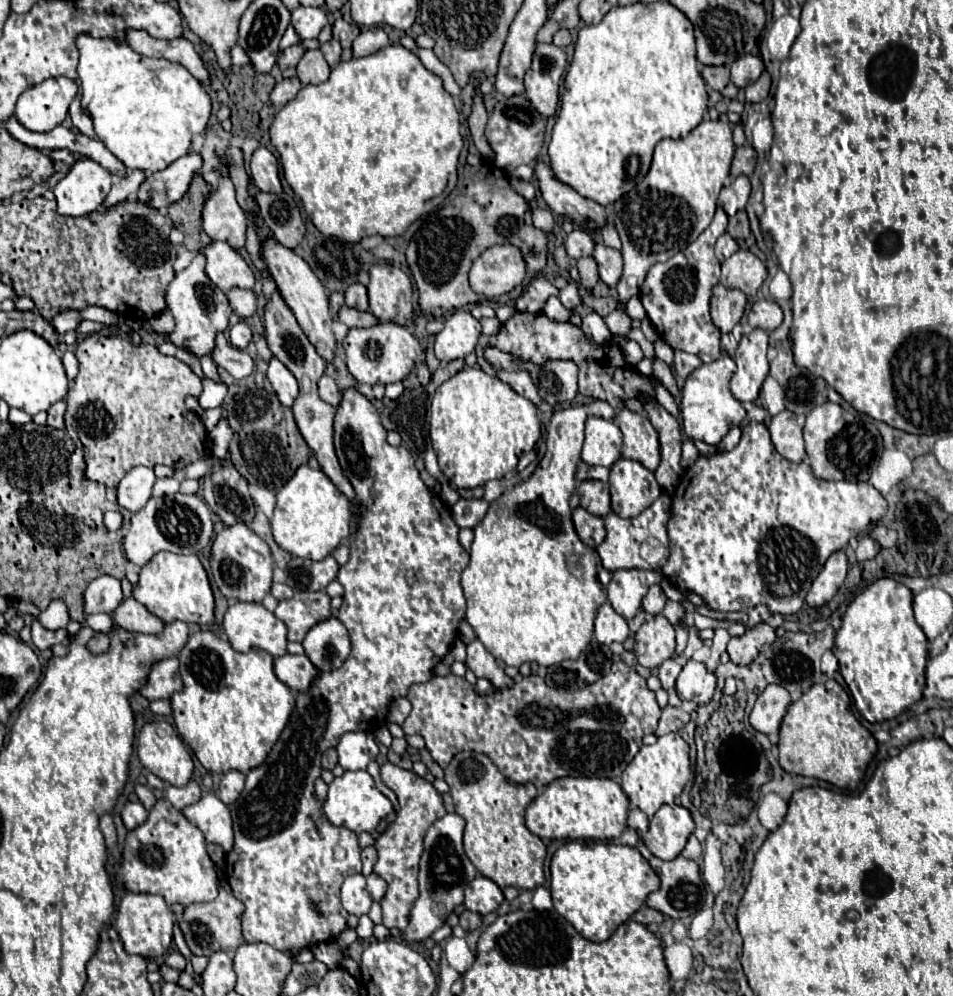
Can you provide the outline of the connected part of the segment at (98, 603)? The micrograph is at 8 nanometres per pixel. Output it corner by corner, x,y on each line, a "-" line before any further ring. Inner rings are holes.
100,575
96,577
86,593
84,593
84,611
86,613
98,613
98,611
108,611
112,615
116,607
124,601
122,589
120,589
120,579
112,575

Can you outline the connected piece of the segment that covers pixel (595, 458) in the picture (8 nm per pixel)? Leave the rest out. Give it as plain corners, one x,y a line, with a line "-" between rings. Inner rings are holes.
602,417
586,419
586,439
582,447
582,461
588,465
610,467
620,459
620,429

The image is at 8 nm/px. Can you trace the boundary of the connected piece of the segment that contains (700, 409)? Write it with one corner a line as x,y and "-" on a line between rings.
720,357
718,361
700,365
684,381
680,413
682,413
682,429
690,439
700,439
708,445
718,445
722,437
730,431
730,427
736,427
744,421
746,409
738,399
734,399
728,387
734,371
736,363
730,357

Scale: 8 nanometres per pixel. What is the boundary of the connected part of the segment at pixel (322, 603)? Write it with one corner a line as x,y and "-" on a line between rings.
298,591
292,599
280,601
274,615
288,627
288,641
302,643
314,625
332,617
330,597
324,591

